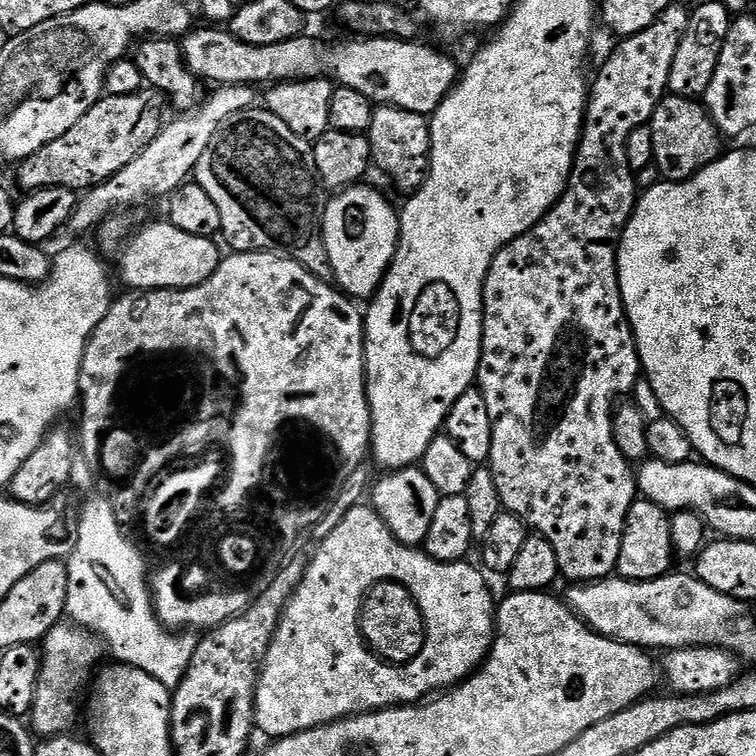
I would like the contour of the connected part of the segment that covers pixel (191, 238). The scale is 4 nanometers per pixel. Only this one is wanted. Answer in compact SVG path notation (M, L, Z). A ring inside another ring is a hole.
M167 222L148 224L130 240L122 248L124 257L120 260L120 272L128 283L127 287L132 290L193 288L206 282L222 259L222 252L216 249L215 239L186 234L186 230L178 230L178 226Z

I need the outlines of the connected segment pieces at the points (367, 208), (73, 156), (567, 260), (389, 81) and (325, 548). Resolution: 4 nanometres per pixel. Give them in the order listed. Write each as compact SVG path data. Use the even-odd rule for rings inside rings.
M361 182L337 191L333 195L336 197L324 205L324 241L335 283L345 296L357 301L376 295L400 241L397 209L392 209L391 202L378 189L366 185Z
M141 90L121 96L105 95L62 138L46 142L42 150L34 150L15 165L16 184L21 193L37 192L43 188L69 188L80 194L96 184L105 184L122 166L130 166L150 142L160 133L160 107L166 98L155 90Z
M673 2L646 30L633 36L623 37L620 45L609 54L600 68L596 80L591 81L588 94L588 108L584 112L584 129L580 131L580 145L576 148L576 162L572 165L572 176L568 180L559 202L538 221L529 232L514 238L494 258L490 270L484 279L484 325L482 326L482 342L480 343L480 361L474 381L480 389L482 398L486 398L486 407L492 423L492 441L490 442L490 458L487 467L492 469L494 486L498 486L498 498L503 511L513 512L537 536L544 536L550 546L554 546L554 554L558 554L558 566L561 577L568 582L591 582L605 579L616 571L618 554L622 550L622 534L626 526L628 511L638 499L638 476L630 469L629 460L618 450L618 442L614 442L612 414L614 405L627 394L635 393L636 385L641 383L642 369L640 356L636 353L636 340L632 337L632 327L628 324L628 315L624 313L624 303L620 293L620 275L616 269L616 249L628 220L636 209L638 189L636 178L626 162L626 138L636 128L642 128L652 119L658 102L668 92L668 75L670 66L674 66L674 54L678 51L678 42L690 22L692 13L689 5Z
M200 26L193 27L192 31L182 40L182 51L184 53L184 64L186 67L196 75L201 81L207 82L209 80L212 86L223 86L226 84L246 84L249 86L271 86L273 84L283 84L290 80L330 80L335 82L339 87L349 88L350 90L359 90L361 94L366 94L366 98L370 98L372 103L377 106L387 106L389 108L401 108L402 110L410 110L414 114L422 114L426 117L431 117L432 113L436 111L436 107L448 97L453 86L458 79L458 68L456 72L456 64L444 52L439 52L436 48L427 48L426 45L420 44L416 40L394 40L390 36L373 36L371 38L354 38L350 44L323 44L320 40L315 40L309 34L301 34L290 38L286 42L274 42L274 46L254 46L250 42L242 42L238 37L233 36L231 31L222 29L220 26L208 26L212 28L200 28Z
M371 506L351 508L337 528L315 547L316 553L312 561L307 561L298 590L280 613L280 625L258 669L255 727L272 736L268 738L293 736L307 728L317 728L362 712L415 704L467 680L487 660L496 635L496 608L494 600L492 604L492 592L484 581L485 573L479 567L476 569L469 562L438 562L420 548L398 542ZM381 575L404 580L404 584L416 592L416 600L424 604L424 616L428 616L428 648L424 648L424 656L420 656L416 664L408 664L408 668L380 668L376 660L368 660L368 652L364 652L360 640L356 640L356 606L360 592ZM324 680L336 688L324 688Z

